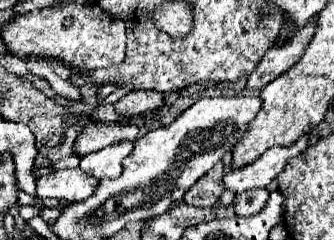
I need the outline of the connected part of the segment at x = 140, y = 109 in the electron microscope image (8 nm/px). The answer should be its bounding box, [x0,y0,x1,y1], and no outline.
[114,89,164,117]

